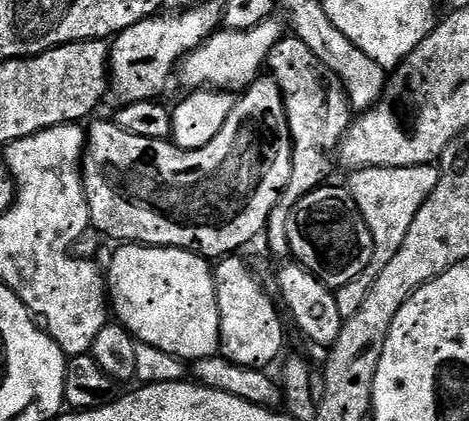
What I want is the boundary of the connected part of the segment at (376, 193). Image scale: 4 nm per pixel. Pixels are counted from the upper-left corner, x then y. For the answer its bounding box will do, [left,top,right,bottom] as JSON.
[335,165,440,320]

